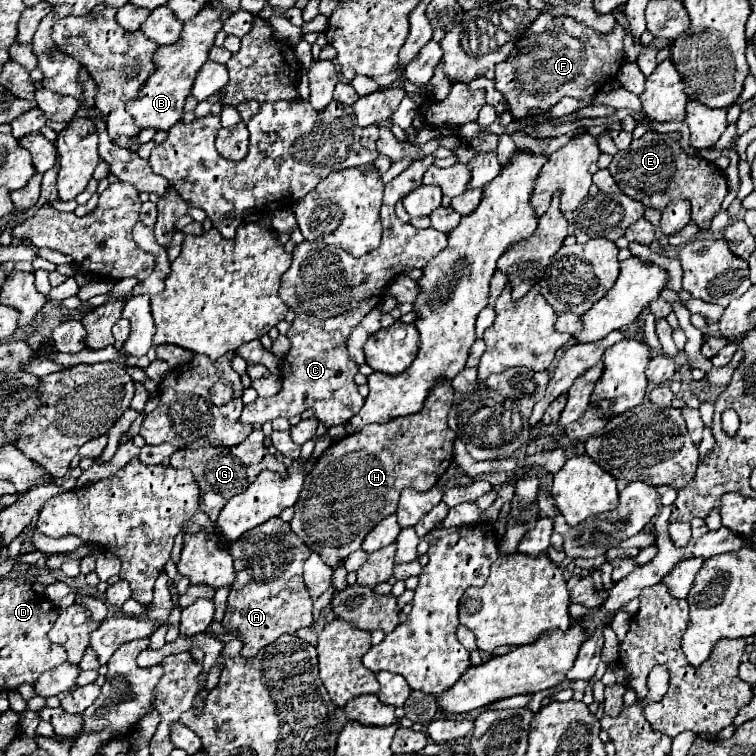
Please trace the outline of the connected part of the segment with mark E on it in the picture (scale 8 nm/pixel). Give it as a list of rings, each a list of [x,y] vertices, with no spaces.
[[[646,132],[626,150],[620,150],[610,162],[608,170],[614,176],[620,192],[624,192],[628,198],[642,202],[650,210],[664,210],[672,198],[686,198],[692,204],[692,220],[700,228],[710,228],[712,218],[716,216],[722,206],[722,200],[728,194],[726,176],[716,164],[700,156],[684,154],[678,144],[678,138],[678,132],[672,134],[672,140],[670,134]]]

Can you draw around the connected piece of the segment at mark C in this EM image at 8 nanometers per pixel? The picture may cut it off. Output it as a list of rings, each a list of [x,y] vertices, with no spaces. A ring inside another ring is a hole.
[[[434,156],[424,160],[416,160],[408,170],[404,170],[398,178],[386,184],[384,204],[380,210],[382,216],[382,244],[380,248],[354,258],[342,248],[328,246],[324,242],[302,242],[294,248],[294,260],[290,270],[282,276],[280,298],[286,306],[292,306],[296,318],[288,330],[288,340],[292,344],[288,356],[282,362],[282,390],[268,400],[268,406],[244,406],[242,424],[264,424],[274,420],[274,416],[302,414],[312,408],[316,418],[324,422],[328,428],[336,424],[346,424],[360,408],[364,406],[364,398],[358,392],[354,376],[358,374],[358,366],[348,356],[346,340],[350,332],[360,324],[360,320],[380,304],[384,286],[394,280],[394,276],[402,274],[408,264],[412,268],[424,268],[428,260],[432,260],[438,252],[446,248],[446,234],[434,228],[418,230],[410,224],[398,220],[394,212],[394,204],[402,198],[404,192],[410,192],[422,184],[422,174],[428,166],[432,166]],[[296,398],[296,412],[292,410],[292,400]]]

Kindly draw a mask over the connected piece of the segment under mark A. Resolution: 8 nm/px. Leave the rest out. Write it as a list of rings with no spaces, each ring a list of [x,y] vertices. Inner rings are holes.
[[[272,518],[260,524],[260,528],[252,528],[252,532],[246,532],[240,540],[230,544],[236,578],[230,588],[222,626],[228,632],[238,632],[238,638],[244,644],[240,656],[256,656],[278,636],[312,626],[312,600],[302,580],[308,552],[310,550],[292,532],[290,524],[280,518]]]

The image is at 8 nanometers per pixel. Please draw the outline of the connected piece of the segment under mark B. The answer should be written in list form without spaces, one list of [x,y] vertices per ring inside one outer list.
[[[208,4],[192,20],[184,22],[184,30],[182,30],[178,42],[160,46],[156,50],[154,60],[158,64],[158,70],[148,78],[148,82],[140,90],[140,96],[126,106],[126,110],[132,114],[136,126],[140,126],[140,128],[154,126],[158,130],[170,130],[182,118],[184,100],[192,90],[192,80],[196,78],[196,72],[208,60],[208,52],[214,46],[214,38],[222,26],[224,26],[224,22],[220,22],[220,12]]]

